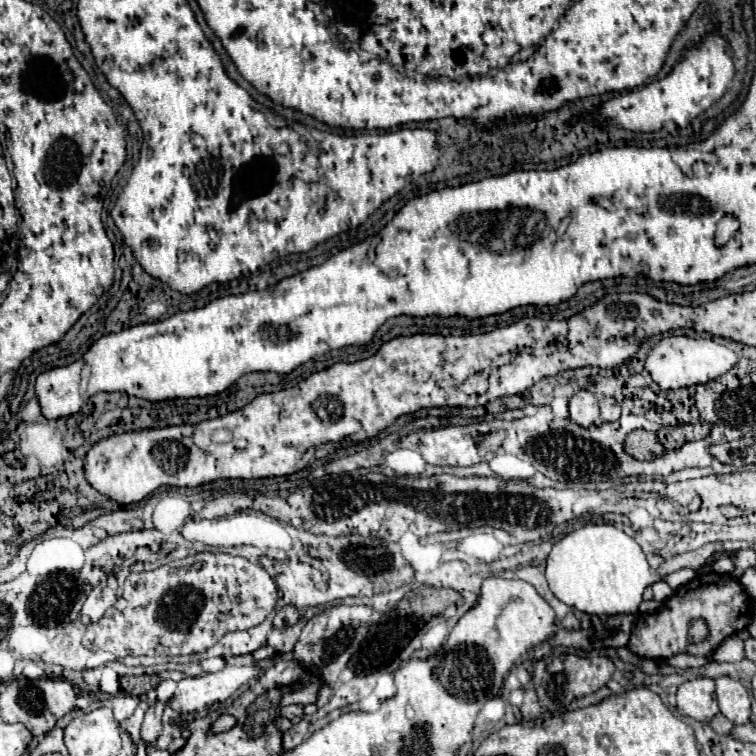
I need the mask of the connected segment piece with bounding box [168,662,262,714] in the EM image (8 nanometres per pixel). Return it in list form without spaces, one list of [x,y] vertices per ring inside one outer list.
[[[250,662],[246,666],[226,664],[224,670],[214,674],[204,674],[198,678],[184,678],[176,684],[168,706],[182,714],[202,712],[214,704],[228,700],[242,684],[250,678],[258,678],[262,674],[258,662]]]

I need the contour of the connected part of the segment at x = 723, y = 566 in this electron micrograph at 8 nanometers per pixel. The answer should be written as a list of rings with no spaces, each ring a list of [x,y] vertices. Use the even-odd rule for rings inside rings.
[[[722,554],[722,556],[716,558],[712,564],[714,564],[714,570],[716,570],[718,574],[732,574],[732,572],[734,572],[734,562],[728,558],[728,554]]]

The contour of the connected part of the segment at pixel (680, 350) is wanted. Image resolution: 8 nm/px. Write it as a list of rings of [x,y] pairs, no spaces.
[[[668,336],[662,338],[646,358],[646,370],[650,372],[652,380],[662,390],[678,390],[692,384],[702,384],[726,374],[730,368],[738,364],[738,356],[722,344],[714,340],[702,338],[688,338],[688,336]]]

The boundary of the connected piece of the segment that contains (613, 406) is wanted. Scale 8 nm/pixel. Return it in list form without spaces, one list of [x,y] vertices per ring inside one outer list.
[[[604,398],[600,402],[600,422],[616,422],[620,418],[620,406],[614,398]]]

